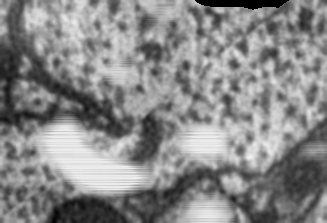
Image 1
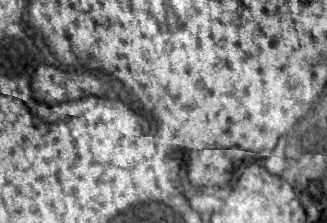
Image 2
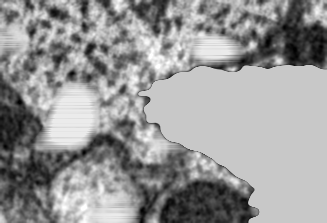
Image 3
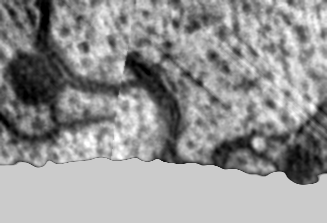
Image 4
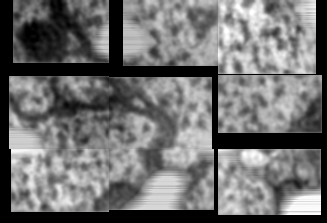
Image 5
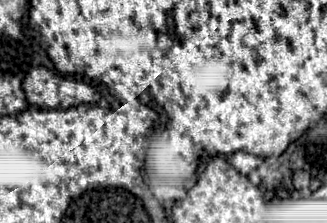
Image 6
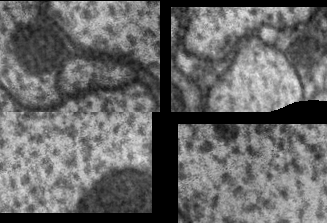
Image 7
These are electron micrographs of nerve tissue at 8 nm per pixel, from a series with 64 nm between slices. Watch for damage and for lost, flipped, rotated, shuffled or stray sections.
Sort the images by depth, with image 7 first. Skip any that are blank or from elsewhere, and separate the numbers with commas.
7, 4, 2, 6, 3, 5, 1

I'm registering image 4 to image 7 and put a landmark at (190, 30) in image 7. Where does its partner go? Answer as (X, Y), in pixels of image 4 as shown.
(181, 137)

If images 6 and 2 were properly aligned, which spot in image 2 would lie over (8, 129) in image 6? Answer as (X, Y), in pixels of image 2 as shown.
(58, 134)

